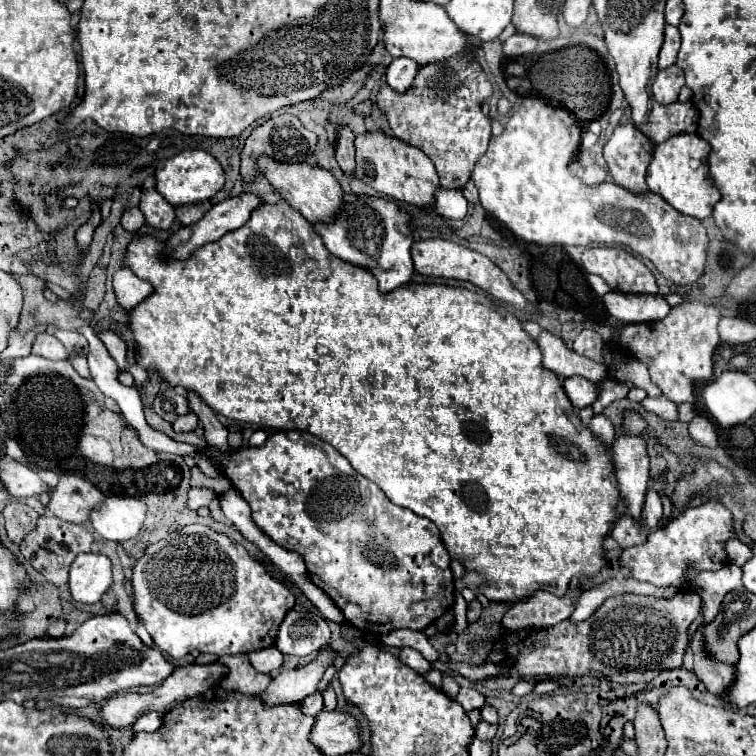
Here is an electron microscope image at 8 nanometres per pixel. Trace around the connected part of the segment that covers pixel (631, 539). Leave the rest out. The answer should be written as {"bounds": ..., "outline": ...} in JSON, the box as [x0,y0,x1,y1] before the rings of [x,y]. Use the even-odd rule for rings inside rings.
{"bounds":[610,513,646,549],"outline":[[[622,513],[622,515],[618,517],[618,521],[614,523],[610,535],[618,541],[618,545],[620,545],[622,549],[626,549],[626,547],[638,545],[638,543],[642,543],[642,541],[646,539],[646,535],[640,533],[640,527],[642,527],[640,521],[634,521],[628,513]]]}

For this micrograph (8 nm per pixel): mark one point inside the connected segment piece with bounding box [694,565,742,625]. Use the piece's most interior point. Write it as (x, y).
(712, 585)

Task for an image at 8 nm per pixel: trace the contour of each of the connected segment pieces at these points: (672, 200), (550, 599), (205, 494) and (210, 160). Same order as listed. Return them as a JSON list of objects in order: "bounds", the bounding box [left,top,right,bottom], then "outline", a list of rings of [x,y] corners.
[{"bounds":[646,133,720,219],"outline":[[[684,133],[666,139],[654,149],[646,177],[648,189],[664,197],[682,215],[706,219],[708,215],[712,215],[712,209],[720,199],[718,189],[708,177],[708,153],[710,153],[710,145],[696,133]]]},{"bounds":[502,585,582,631],"outline":[[[572,585],[564,597],[550,595],[548,591],[536,591],[530,599],[522,599],[512,605],[504,615],[502,625],[510,631],[520,631],[526,627],[548,627],[568,619],[574,611],[574,603],[582,593],[580,585]]]},{"bounds":[188,489,216,511],"outline":[[[190,489],[188,491],[188,509],[198,511],[200,507],[208,507],[214,497],[216,497],[216,493],[210,489]]]},{"bounds":[154,149,224,207],"outline":[[[184,149],[174,157],[160,161],[156,165],[154,177],[156,177],[156,189],[160,191],[160,195],[166,197],[166,201],[170,201],[174,207],[212,199],[224,187],[224,169],[210,153],[200,149]]]}]

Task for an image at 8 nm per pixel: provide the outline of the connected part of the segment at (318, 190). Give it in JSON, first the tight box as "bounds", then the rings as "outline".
{"bounds":[258,155,344,223],"outline":[[[266,155],[258,159],[258,175],[268,179],[270,185],[280,193],[280,197],[286,199],[290,207],[300,211],[310,223],[332,221],[338,207],[342,205],[344,193],[340,189],[340,183],[332,177],[330,171],[322,167],[310,167],[306,163],[278,163]]]}

